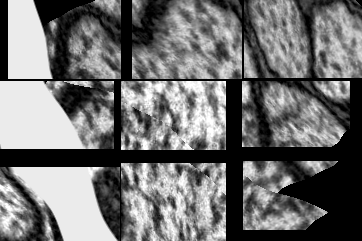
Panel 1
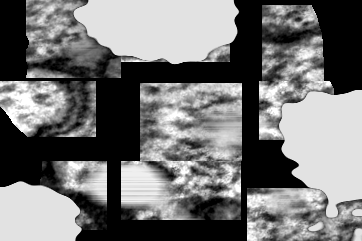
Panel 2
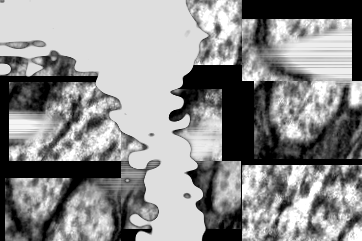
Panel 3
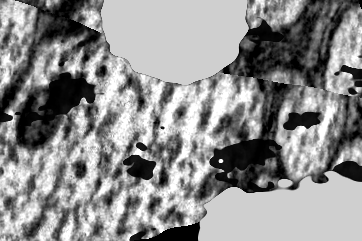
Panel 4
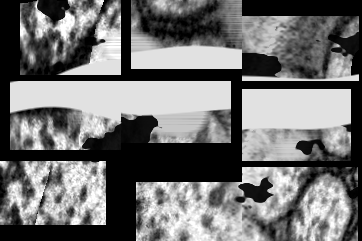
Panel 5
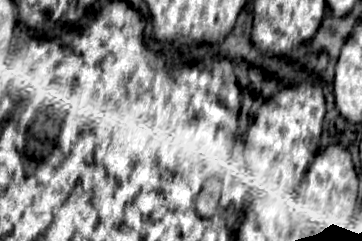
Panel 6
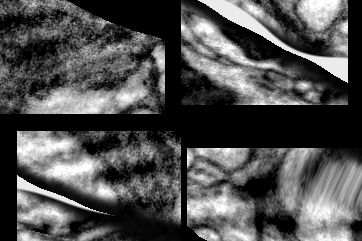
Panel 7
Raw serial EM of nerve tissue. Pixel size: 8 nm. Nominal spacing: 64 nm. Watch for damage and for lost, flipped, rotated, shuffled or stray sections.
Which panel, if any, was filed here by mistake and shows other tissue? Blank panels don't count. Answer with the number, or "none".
7

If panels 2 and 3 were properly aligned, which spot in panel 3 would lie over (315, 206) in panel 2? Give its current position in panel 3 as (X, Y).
(277, 209)

